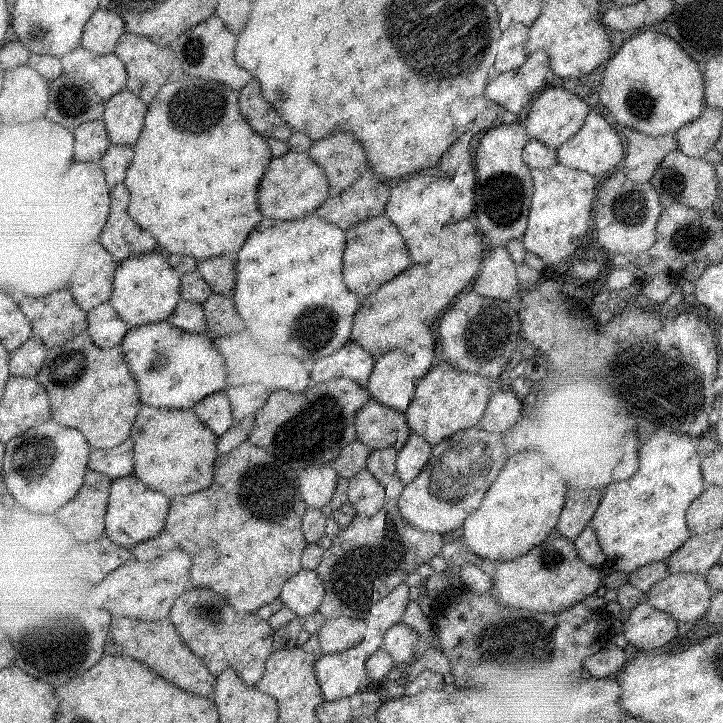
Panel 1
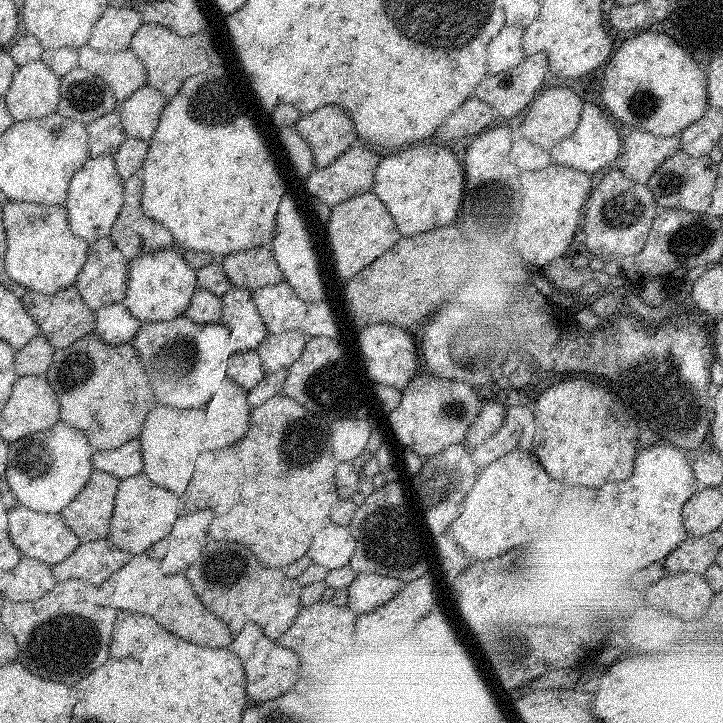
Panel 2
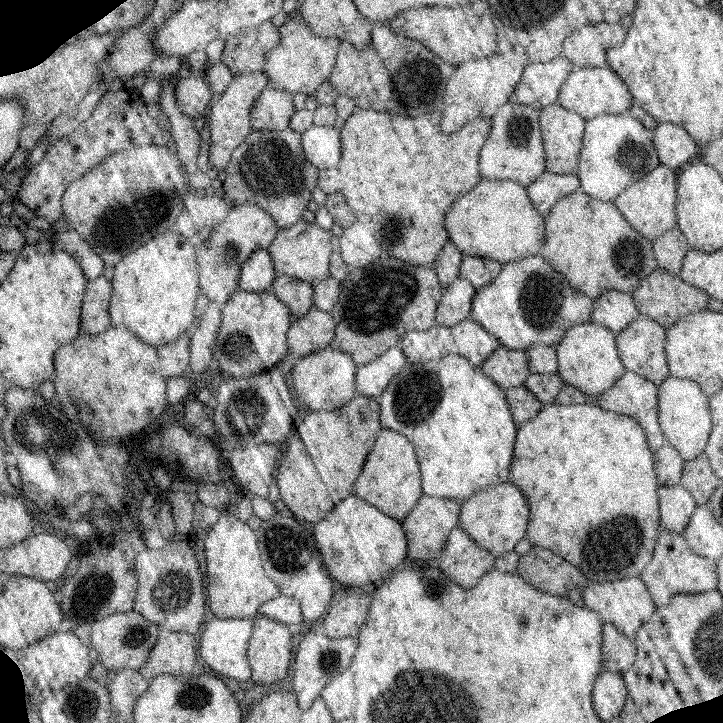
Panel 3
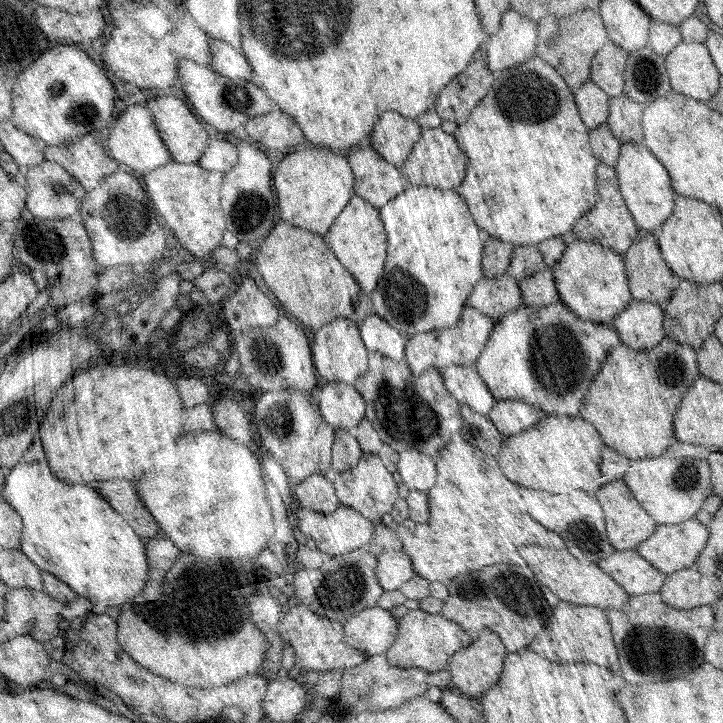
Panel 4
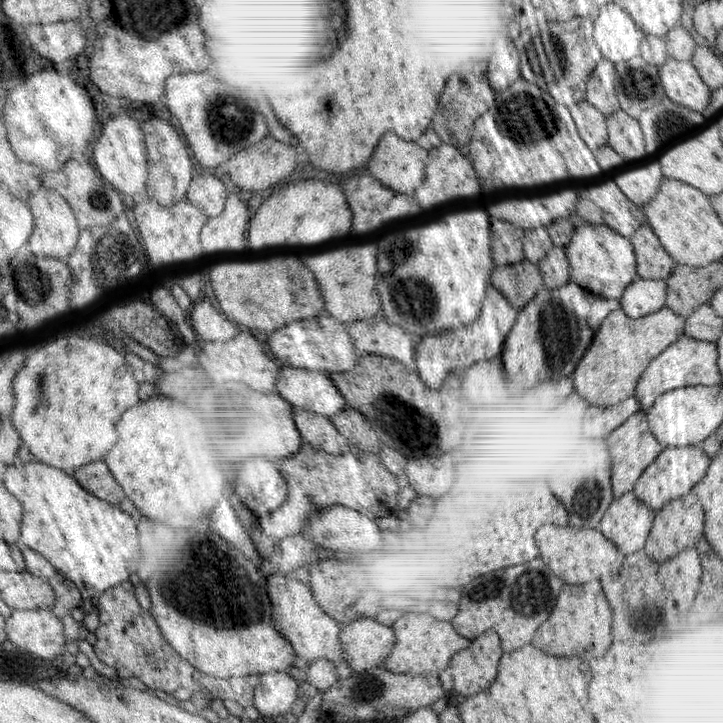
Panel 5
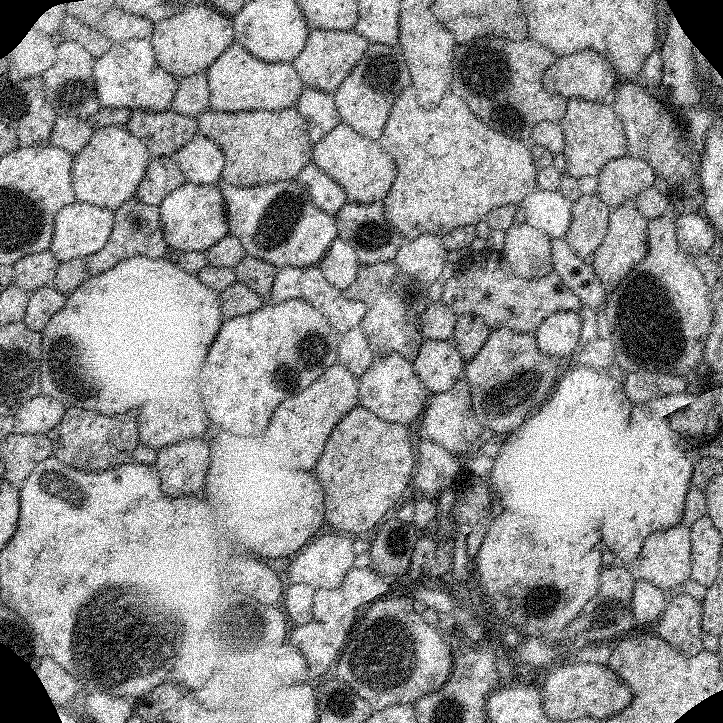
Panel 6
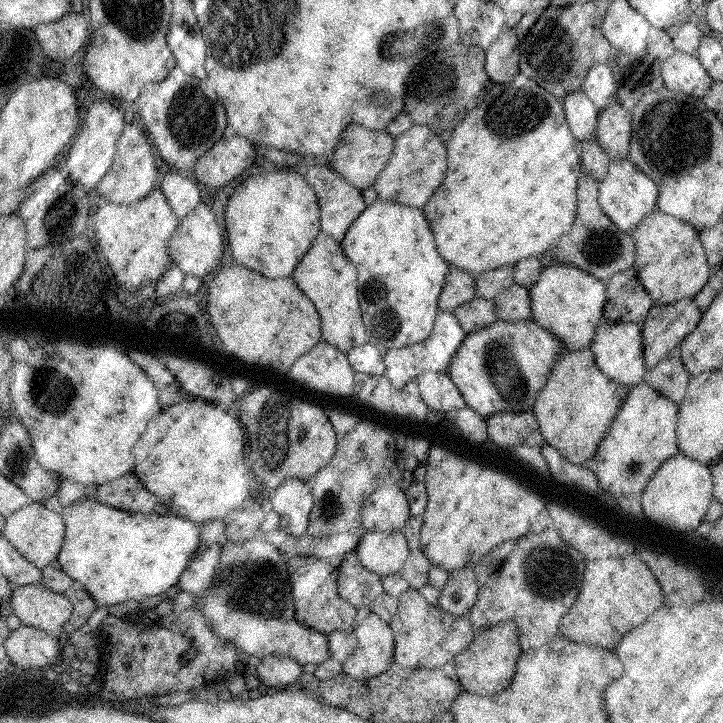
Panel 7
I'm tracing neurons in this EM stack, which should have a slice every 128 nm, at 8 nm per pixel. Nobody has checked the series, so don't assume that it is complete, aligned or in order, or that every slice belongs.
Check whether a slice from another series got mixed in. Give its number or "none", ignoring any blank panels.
none

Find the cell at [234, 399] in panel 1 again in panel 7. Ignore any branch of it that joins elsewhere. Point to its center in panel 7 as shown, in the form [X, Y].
[438, 392]

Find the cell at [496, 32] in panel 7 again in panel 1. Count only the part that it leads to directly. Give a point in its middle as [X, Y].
[233, 8]

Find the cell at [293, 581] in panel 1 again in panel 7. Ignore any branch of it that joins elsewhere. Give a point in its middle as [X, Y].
[385, 554]

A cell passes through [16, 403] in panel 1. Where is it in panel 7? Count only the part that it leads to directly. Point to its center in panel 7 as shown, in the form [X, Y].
[644, 434]

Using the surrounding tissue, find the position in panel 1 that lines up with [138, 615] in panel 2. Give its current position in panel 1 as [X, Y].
[131, 616]

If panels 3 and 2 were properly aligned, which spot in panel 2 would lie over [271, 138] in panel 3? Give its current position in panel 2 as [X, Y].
[383, 573]

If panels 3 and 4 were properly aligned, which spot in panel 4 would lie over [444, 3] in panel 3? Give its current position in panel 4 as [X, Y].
[575, 662]

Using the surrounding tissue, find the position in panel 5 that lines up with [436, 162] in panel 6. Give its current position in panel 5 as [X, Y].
[498, 520]

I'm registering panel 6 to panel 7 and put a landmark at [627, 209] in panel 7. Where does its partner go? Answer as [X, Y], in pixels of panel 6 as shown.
[93, 228]

